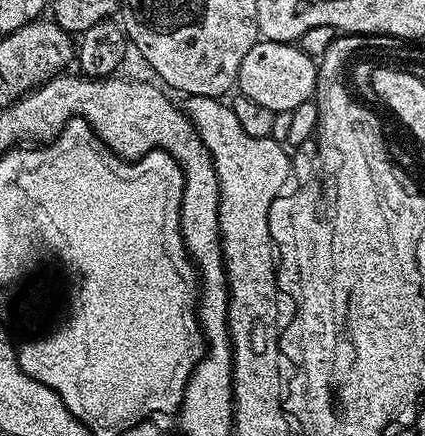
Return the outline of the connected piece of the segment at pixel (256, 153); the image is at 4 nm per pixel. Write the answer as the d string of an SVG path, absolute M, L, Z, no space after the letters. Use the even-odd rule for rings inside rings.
M190 96L186 99L185 113L191 120L191 125L195 133L201 136L201 140L209 148L212 158L215 160L216 175L219 178L219 238L223 242L223 263L227 269L227 287L229 288L229 306L249 306L251 304L251 294L255 292L255 288L259 290L259 296L269 296L275 294L275 290L271 285L271 281L275 279L273 248L271 242L271 233L269 232L269 208L273 204L273 200L278 194L284 193L287 177L291 174L291 162L287 159L288 151L285 149L284 143L275 142L270 138L258 138L257 136L249 136L249 132L245 132L245 128L241 128L241 123L237 121L237 116L231 111L230 105L226 101L218 98L210 98L209 96Z

